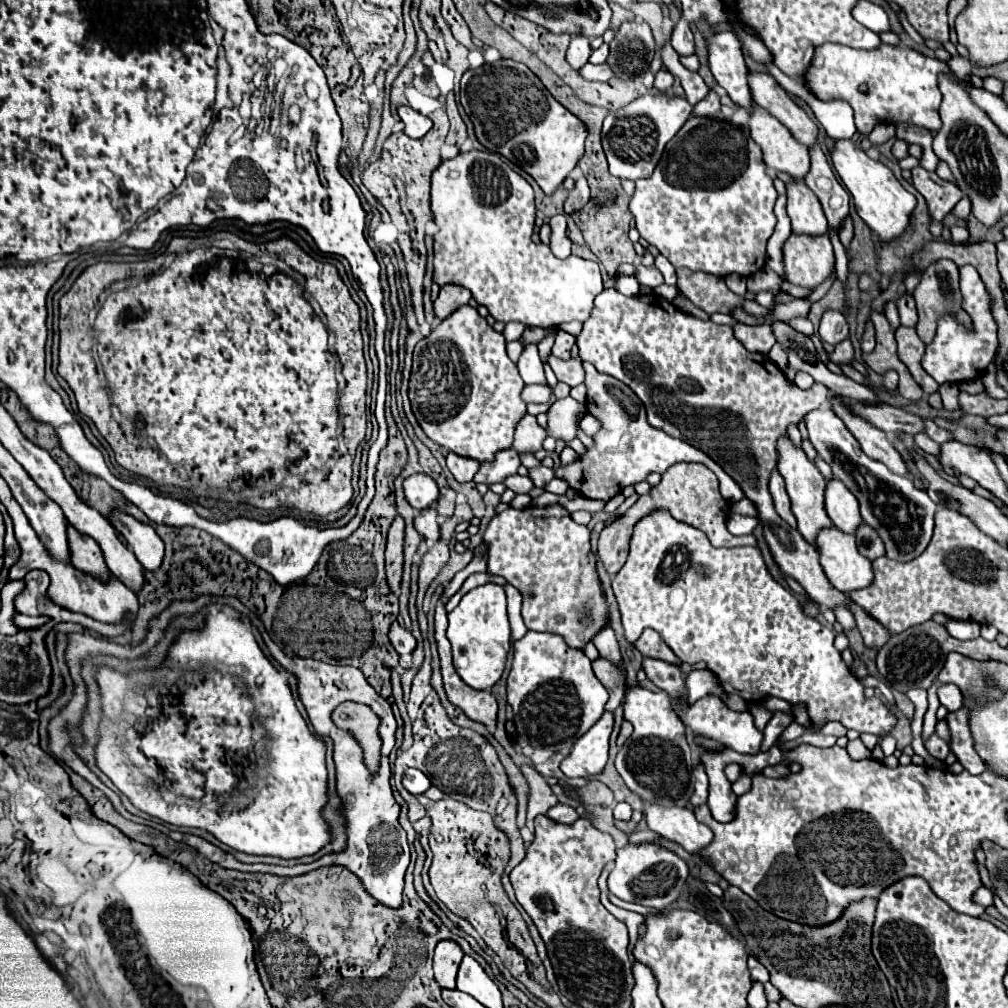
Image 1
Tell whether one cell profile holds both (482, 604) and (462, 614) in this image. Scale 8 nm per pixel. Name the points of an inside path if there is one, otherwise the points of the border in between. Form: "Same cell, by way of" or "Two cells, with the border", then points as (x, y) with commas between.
Same cell, by way of (471, 608)

